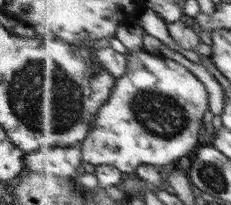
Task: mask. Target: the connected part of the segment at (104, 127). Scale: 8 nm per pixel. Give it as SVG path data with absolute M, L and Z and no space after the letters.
M130 50L127 54L128 69L126 74L116 78L116 86L110 100L106 101L98 118L94 121L90 134L79 144L83 162L94 167L110 165L120 169L125 175L134 174L140 164L162 166L164 173L175 166L178 158L192 154L198 144L202 120L208 105L206 86L182 64L145 50Z

